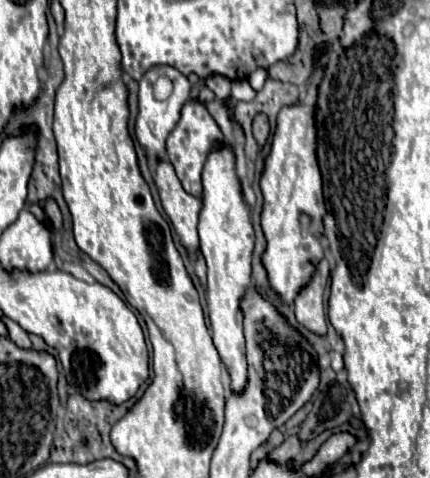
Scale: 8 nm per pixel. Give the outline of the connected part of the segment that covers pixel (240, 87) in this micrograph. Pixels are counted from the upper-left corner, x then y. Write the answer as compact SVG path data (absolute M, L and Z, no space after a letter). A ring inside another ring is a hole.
M246 79L234 80L231 85L231 96L236 101L246 101L256 96L256 91Z

